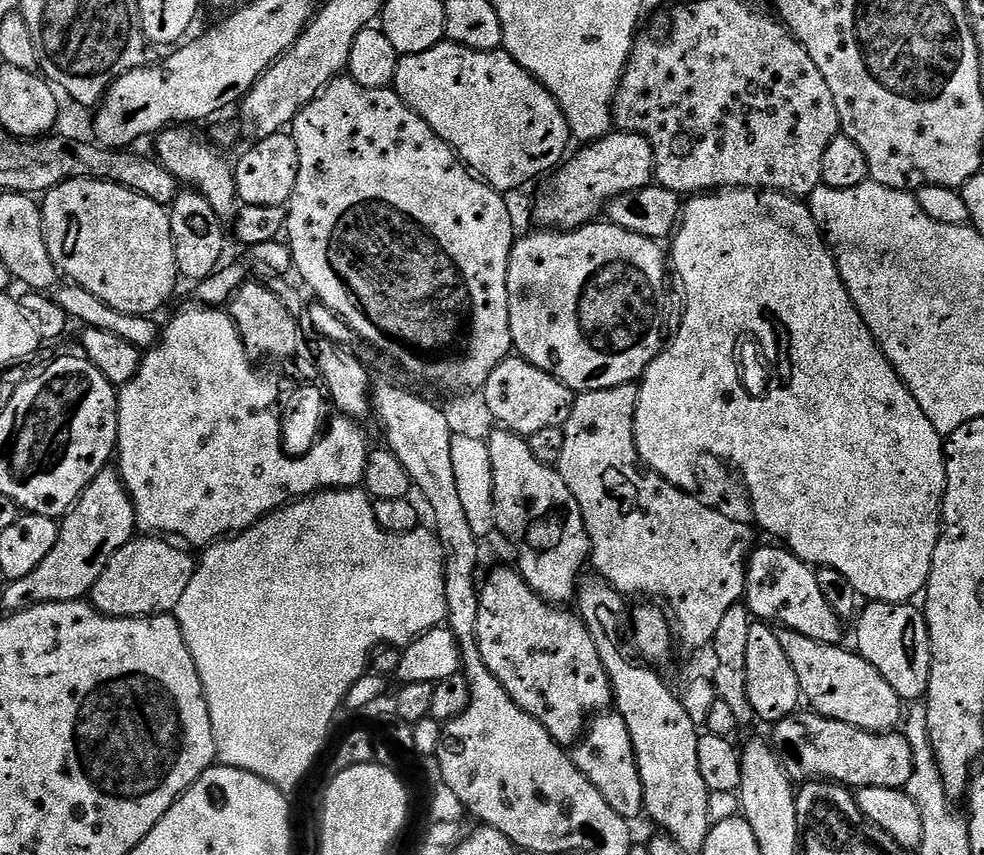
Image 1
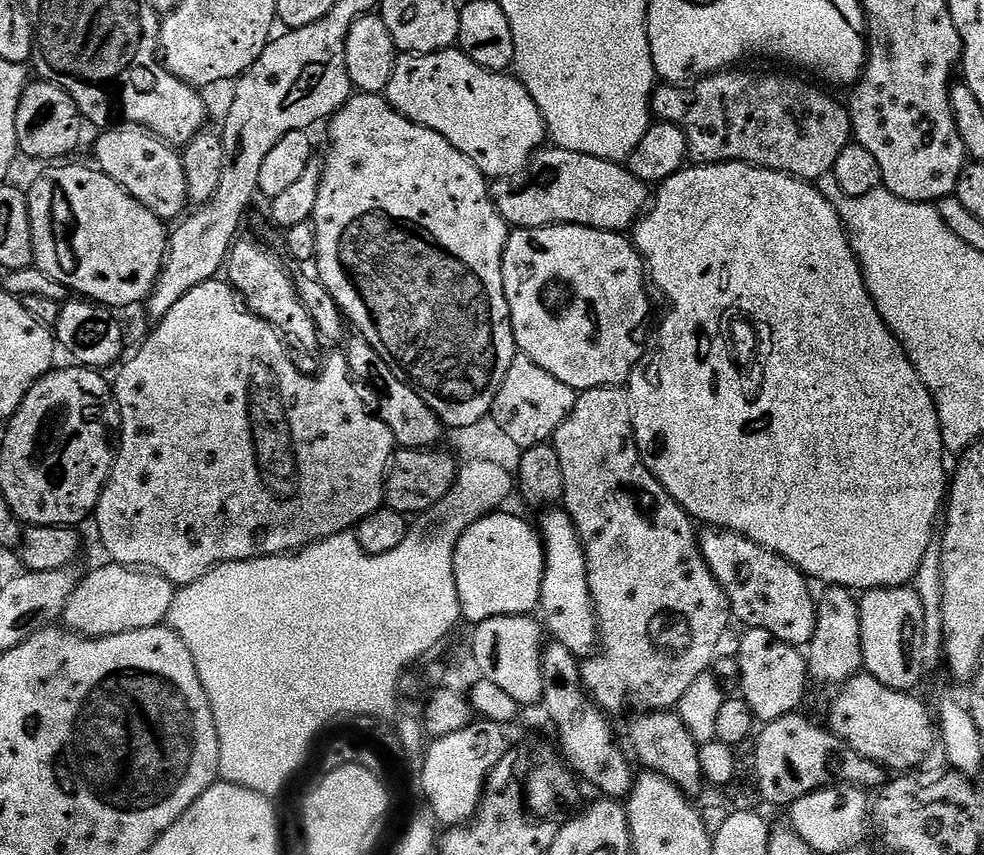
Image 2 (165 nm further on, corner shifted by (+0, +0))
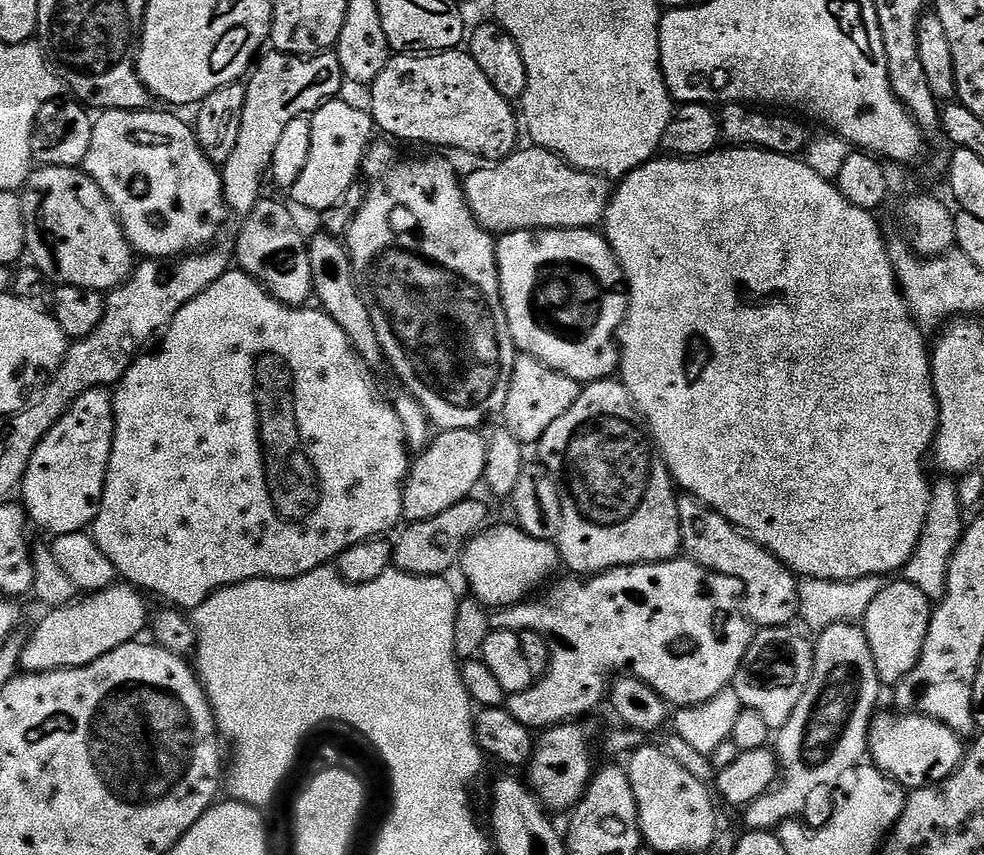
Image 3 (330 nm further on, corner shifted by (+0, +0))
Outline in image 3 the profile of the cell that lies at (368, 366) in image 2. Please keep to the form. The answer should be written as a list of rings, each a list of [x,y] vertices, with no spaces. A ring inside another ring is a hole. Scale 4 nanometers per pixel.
[[[323,230],[317,232],[316,237],[308,240],[310,274],[312,275],[312,290],[315,299],[317,301],[320,299],[319,307],[327,316],[334,318],[334,322],[338,322],[338,326],[342,326],[356,355],[369,369],[376,368],[379,364],[383,365],[385,359],[382,342],[378,342],[378,333],[374,330],[374,318],[356,285],[354,266],[348,253],[347,243],[341,237],[330,236]]]

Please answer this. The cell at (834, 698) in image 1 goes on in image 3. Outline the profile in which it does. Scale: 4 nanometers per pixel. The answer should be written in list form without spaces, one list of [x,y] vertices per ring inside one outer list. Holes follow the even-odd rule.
[[[880,710],[872,718],[867,751],[871,763],[905,790],[923,788],[925,784],[937,784],[939,780],[954,774],[956,767],[963,762],[966,751],[962,737],[929,716],[921,716],[915,712],[892,712]]]

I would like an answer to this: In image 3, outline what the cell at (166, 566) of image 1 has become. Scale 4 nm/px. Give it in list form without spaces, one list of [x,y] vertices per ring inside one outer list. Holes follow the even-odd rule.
[[[127,582],[111,584],[106,590],[81,595],[72,603],[45,611],[44,617],[36,624],[36,629],[24,640],[24,648],[20,651],[20,668],[24,672],[53,672],[63,668],[81,668],[90,666],[90,662],[98,662],[110,650],[118,650],[118,646],[133,643],[140,631],[150,624],[150,607],[143,600],[145,597],[133,585]]]

